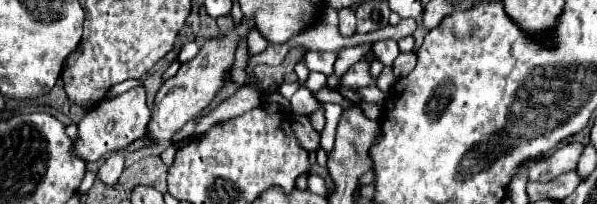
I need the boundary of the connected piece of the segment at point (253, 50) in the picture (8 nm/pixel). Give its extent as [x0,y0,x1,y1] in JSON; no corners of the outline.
[248,29,268,57]

